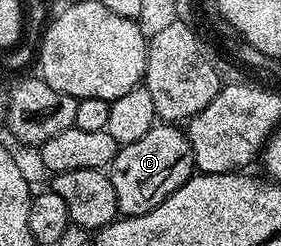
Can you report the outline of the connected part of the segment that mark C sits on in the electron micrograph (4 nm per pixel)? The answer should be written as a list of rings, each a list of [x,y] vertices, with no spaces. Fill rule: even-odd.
[[[155,124],[147,136],[118,149],[107,173],[115,188],[117,209],[122,215],[151,212],[195,173],[188,133],[173,124]]]

